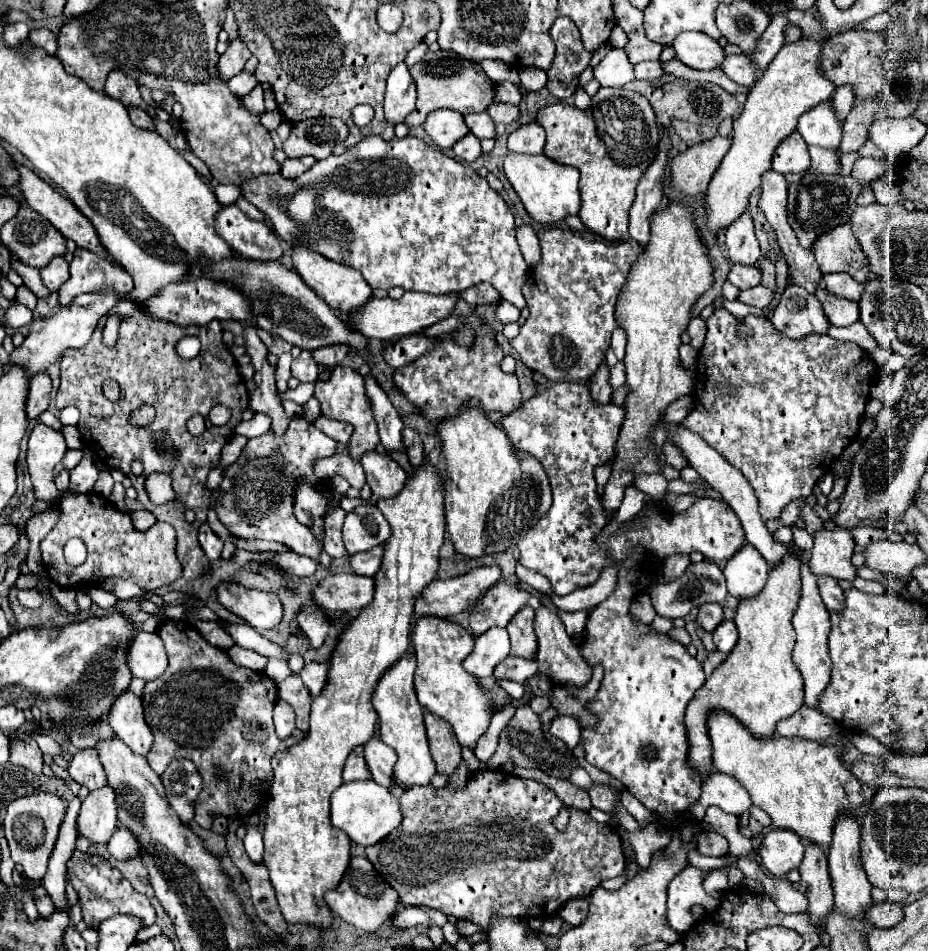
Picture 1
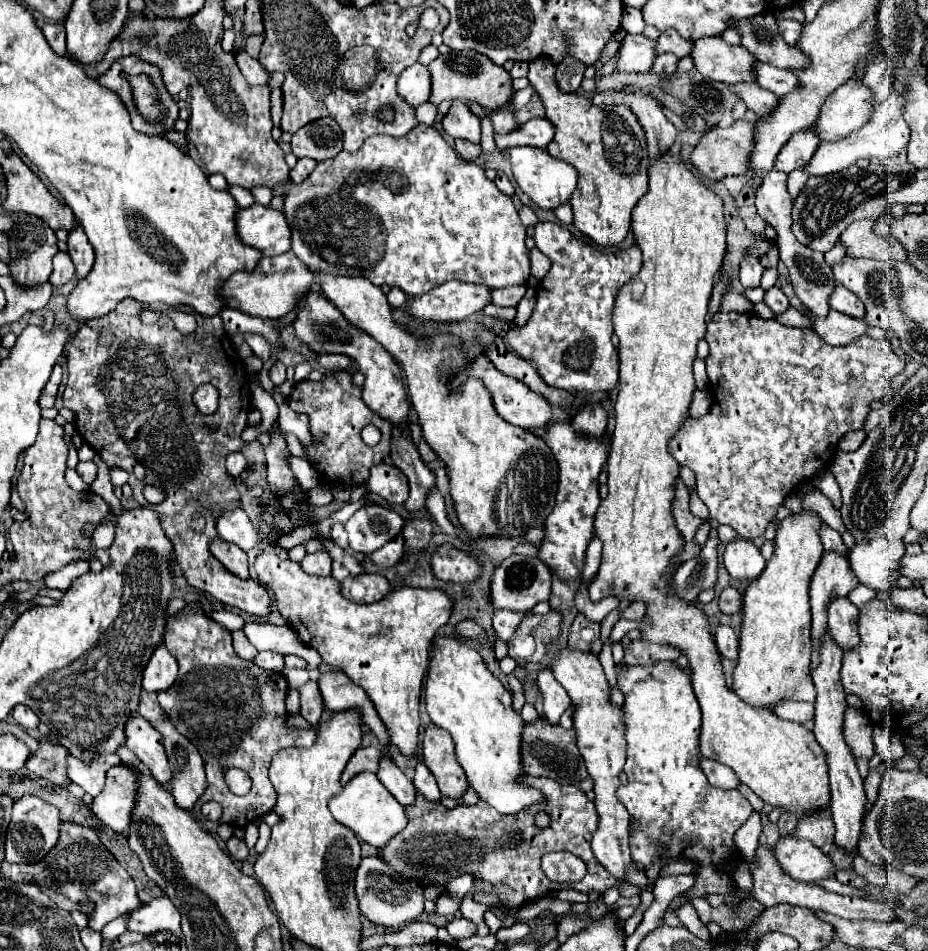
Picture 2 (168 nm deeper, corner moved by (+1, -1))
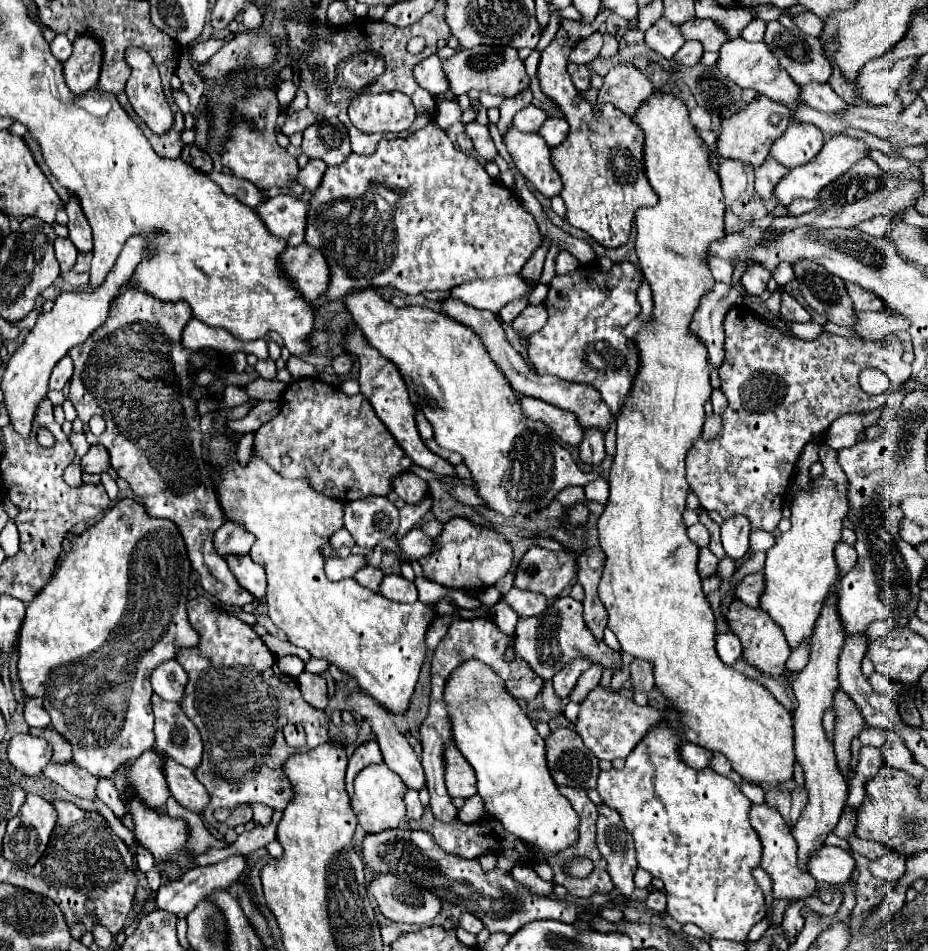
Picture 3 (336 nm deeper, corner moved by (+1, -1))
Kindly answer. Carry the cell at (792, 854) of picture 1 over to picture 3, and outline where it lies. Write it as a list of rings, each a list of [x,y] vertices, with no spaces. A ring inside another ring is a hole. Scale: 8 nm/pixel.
[[[825,845],[815,855],[811,855],[809,861],[811,877],[815,877],[815,881],[823,881],[831,885],[847,883],[853,875],[853,869],[855,869],[853,855],[841,847]]]

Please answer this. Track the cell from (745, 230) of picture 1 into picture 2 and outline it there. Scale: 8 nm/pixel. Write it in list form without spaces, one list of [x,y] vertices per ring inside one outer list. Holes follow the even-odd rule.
[[[747,249],[741,259],[741,273],[739,273],[741,285],[743,287],[757,287],[763,271],[765,269],[759,265],[759,257]]]

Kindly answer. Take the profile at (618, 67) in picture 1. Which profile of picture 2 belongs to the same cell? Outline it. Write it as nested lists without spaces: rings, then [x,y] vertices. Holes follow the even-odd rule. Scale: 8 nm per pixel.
[[[627,35],[619,47],[615,73],[647,73],[653,65],[655,41],[643,35]]]

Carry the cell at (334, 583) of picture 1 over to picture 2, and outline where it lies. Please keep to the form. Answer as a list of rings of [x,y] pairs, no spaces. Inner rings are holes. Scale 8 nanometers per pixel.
[[[361,573],[341,581],[341,595],[355,603],[375,603],[389,593],[389,583],[381,575]]]

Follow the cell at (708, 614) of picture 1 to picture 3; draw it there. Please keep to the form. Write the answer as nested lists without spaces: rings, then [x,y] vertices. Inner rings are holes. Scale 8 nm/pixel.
[[[755,573],[755,575],[747,575],[737,591],[735,591],[735,597],[741,599],[745,605],[749,607],[759,607],[759,599],[763,595],[763,573]]]

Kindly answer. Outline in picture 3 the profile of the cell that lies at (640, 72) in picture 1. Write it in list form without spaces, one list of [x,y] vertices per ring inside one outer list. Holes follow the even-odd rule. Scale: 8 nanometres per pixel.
[[[687,41],[685,45],[683,45],[683,49],[679,49],[679,53],[673,57],[677,63],[681,63],[681,65],[687,65],[687,67],[691,67],[691,65],[697,65],[699,63],[699,59],[701,59],[701,55],[703,55],[703,43],[701,41]]]

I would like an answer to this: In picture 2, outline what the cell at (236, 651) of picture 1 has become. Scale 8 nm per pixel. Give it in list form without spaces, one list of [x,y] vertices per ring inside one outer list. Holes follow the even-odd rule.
[[[257,653],[257,657],[253,659],[253,663],[261,669],[271,669],[271,671],[283,671],[283,655],[277,653]]]

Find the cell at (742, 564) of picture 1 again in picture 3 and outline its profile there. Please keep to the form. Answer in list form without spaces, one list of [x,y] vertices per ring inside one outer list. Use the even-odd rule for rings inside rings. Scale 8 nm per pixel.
[[[745,515],[727,517],[721,523],[721,543],[725,553],[733,559],[743,559],[749,549],[749,533],[751,521]]]

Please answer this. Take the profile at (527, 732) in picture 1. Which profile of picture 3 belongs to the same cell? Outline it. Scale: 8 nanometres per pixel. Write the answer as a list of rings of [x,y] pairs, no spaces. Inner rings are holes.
[[[553,729],[545,739],[547,763],[557,785],[595,789],[599,759],[585,747],[573,729]]]

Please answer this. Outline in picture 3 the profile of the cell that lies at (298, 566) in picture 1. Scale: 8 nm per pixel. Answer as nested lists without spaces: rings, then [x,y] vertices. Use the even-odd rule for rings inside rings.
[[[349,555],[345,559],[331,557],[331,559],[325,561],[325,573],[327,573],[327,579],[341,581],[341,579],[347,579],[347,577],[355,577],[355,573],[359,569],[363,569],[365,565],[367,565],[365,555]]]

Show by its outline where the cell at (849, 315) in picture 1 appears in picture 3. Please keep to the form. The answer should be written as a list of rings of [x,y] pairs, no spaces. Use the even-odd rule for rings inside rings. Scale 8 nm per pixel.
[[[849,281],[847,291],[855,303],[855,311],[883,311],[885,309],[885,303],[881,301],[881,297],[877,297],[875,293],[869,293],[857,283]]]

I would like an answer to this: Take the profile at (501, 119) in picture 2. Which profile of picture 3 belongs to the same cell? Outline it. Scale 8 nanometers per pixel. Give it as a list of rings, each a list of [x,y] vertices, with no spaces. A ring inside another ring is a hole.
[[[529,105],[529,107],[521,109],[521,111],[517,111],[517,115],[513,117],[513,125],[519,131],[539,131],[547,117],[549,117],[549,113],[545,109]]]

